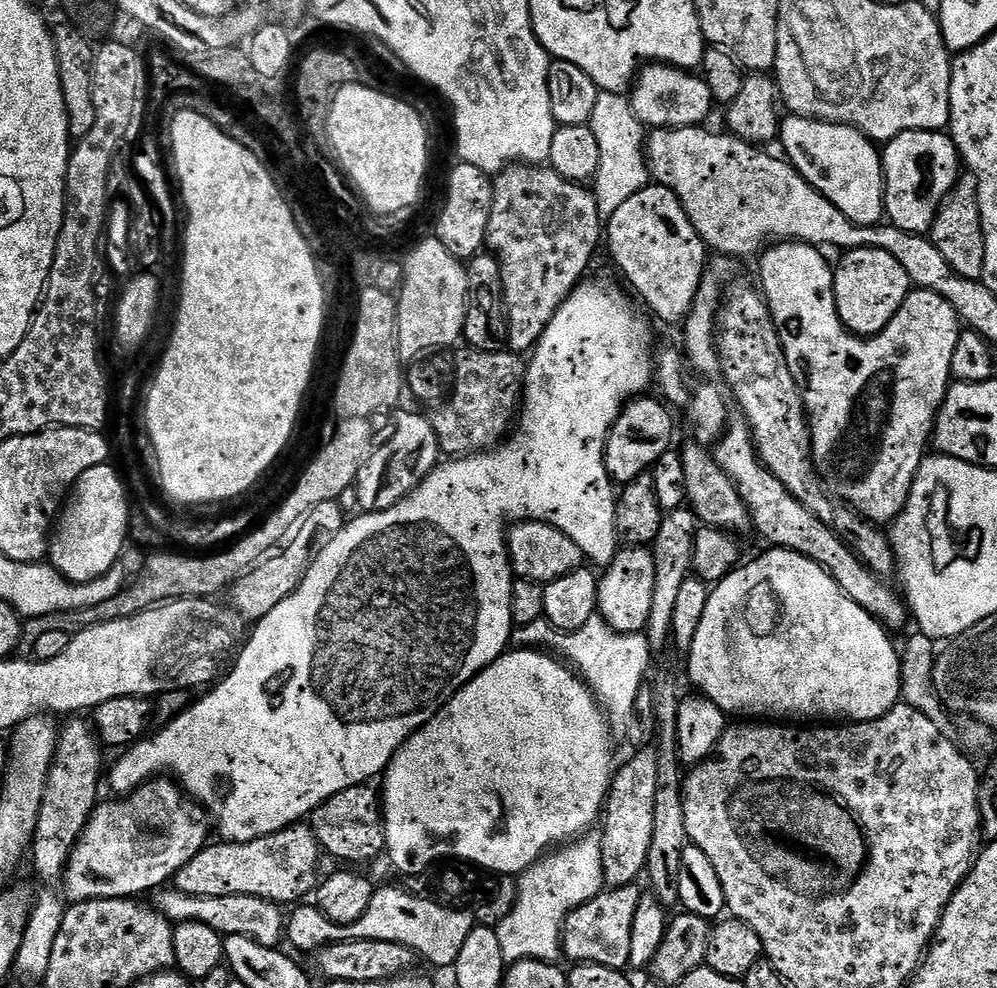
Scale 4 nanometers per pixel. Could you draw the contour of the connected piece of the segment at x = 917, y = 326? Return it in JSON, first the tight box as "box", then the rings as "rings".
{"box":[759,242,962,526],"rings":[[[776,242],[764,249],[759,257],[760,263],[760,284],[759,291],[764,293],[764,301],[772,315],[774,326],[780,335],[782,350],[786,354],[786,362],[790,366],[790,374],[794,374],[796,385],[804,397],[804,411],[808,413],[808,426],[812,429],[812,463],[821,480],[825,481],[833,496],[837,500],[853,508],[860,516],[872,521],[877,526],[891,525],[892,521],[902,514],[906,502],[910,498],[912,483],[916,477],[916,471],[930,448],[932,433],[936,427],[936,415],[940,412],[942,402],[946,398],[952,380],[952,367],[950,358],[954,358],[954,346],[958,342],[962,331],[962,325],[952,304],[946,302],[933,292],[922,292],[913,290],[908,293],[906,302],[894,314],[894,318],[876,336],[861,338],[848,331],[840,320],[838,306],[834,298],[834,268],[823,256],[821,249],[814,244],[797,244],[795,242]]]}

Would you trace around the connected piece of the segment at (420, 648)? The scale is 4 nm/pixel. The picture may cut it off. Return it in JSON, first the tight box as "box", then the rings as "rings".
{"box":[106,279,654,844],"rings":[[[585,279],[583,282],[577,284],[576,289],[566,298],[566,302],[562,302],[562,306],[558,310],[558,314],[554,314],[554,318],[550,322],[550,326],[546,326],[546,330],[542,334],[542,338],[536,343],[534,351],[531,353],[530,359],[526,364],[526,371],[524,374],[524,390],[522,393],[522,407],[518,412],[518,428],[520,424],[520,432],[513,431],[499,446],[486,451],[477,452],[474,456],[466,456],[463,458],[452,458],[447,462],[437,463],[434,471],[425,478],[416,489],[408,495],[402,502],[395,504],[390,510],[385,512],[364,512],[357,515],[355,518],[349,519],[344,527],[335,533],[336,536],[324,549],[315,553],[312,564],[308,568],[308,573],[302,578],[302,582],[298,586],[298,590],[294,590],[294,594],[290,594],[290,598],[286,598],[282,602],[278,602],[278,606],[274,606],[274,610],[270,610],[270,614],[263,616],[261,620],[255,621],[253,630],[251,629],[250,635],[243,641],[242,647],[239,649],[238,655],[235,657],[234,663],[227,669],[226,675],[213,687],[213,692],[205,691],[200,701],[196,705],[185,707],[183,712],[180,712],[167,721],[168,724],[160,733],[149,735],[147,738],[137,740],[135,744],[131,745],[123,753],[124,756],[116,765],[111,765],[110,771],[107,773],[106,780],[112,783],[112,788],[116,794],[127,794],[133,792],[135,788],[141,788],[145,782],[153,778],[160,778],[165,773],[171,774],[174,777],[175,783],[179,784],[181,789],[191,799],[199,802],[201,805],[209,806],[220,796],[220,780],[228,780],[228,788],[232,792],[228,792],[220,800],[220,813],[214,816],[214,824],[220,827],[221,841],[230,844],[241,844],[242,842],[250,842],[254,838],[262,838],[269,836],[275,832],[281,832],[283,828],[291,828],[294,824],[299,824],[305,818],[311,817],[312,811],[318,806],[322,806],[322,802],[326,802],[334,794],[338,794],[342,790],[350,790],[359,784],[368,784],[372,779],[379,777],[381,773],[387,769],[389,762],[394,758],[394,754],[400,749],[409,738],[413,736],[416,731],[422,726],[426,726],[430,722],[430,718],[435,716],[444,709],[450,702],[450,698],[454,698],[454,694],[458,694],[460,688],[464,688],[476,677],[481,670],[486,666],[490,666],[495,662],[499,656],[503,656],[506,649],[509,647],[508,639],[511,638],[512,632],[514,633],[514,625],[512,622],[512,615],[510,614],[510,594],[512,593],[512,581],[514,573],[512,570],[512,560],[508,557],[508,534],[507,531],[510,527],[510,522],[523,522],[525,520],[540,520],[544,524],[554,526],[558,530],[562,530],[562,534],[566,534],[570,538],[574,538],[574,542],[578,542],[578,546],[584,551],[585,557],[589,561],[593,560],[594,563],[600,564],[599,566],[607,566],[613,558],[616,557],[618,551],[618,541],[616,538],[616,497],[617,493],[612,492],[614,489],[614,481],[609,478],[608,471],[604,465],[604,447],[608,441],[610,430],[614,426],[614,422],[619,418],[620,411],[623,410],[625,404],[628,403],[630,398],[639,397],[641,394],[649,391],[648,387],[653,387],[654,384],[654,352],[652,356],[652,338],[648,334],[648,324],[642,320],[634,305],[628,301],[627,296],[612,284],[606,284],[602,280]]]}

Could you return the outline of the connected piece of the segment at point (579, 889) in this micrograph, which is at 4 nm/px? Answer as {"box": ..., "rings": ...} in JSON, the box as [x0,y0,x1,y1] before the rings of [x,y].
{"box":[494,834,605,963],"rings":[[[585,834],[535,860],[526,871],[519,873],[516,885],[518,898],[514,910],[494,930],[494,939],[504,948],[507,963],[521,958],[556,958],[562,952],[560,936],[566,918],[578,906],[590,902],[605,891],[602,870],[600,836]]]}

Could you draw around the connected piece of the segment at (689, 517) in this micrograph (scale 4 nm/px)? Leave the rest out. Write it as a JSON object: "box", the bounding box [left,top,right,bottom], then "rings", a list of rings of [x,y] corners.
{"box":[646,506,698,654],"rings":[[[685,506],[667,513],[658,529],[658,538],[652,543],[654,558],[654,603],[650,605],[650,622],[646,629],[648,645],[653,654],[660,654],[664,647],[669,647],[672,640],[672,623],[674,622],[674,605],[682,582],[693,575],[692,559],[694,558],[694,540],[698,521],[691,507]]]}

